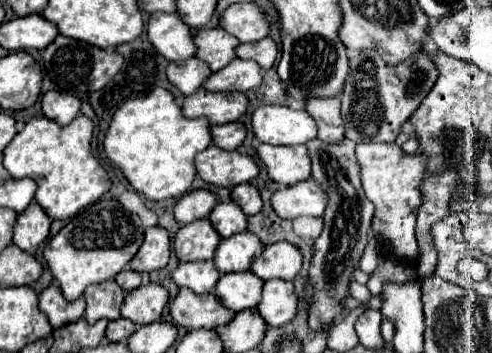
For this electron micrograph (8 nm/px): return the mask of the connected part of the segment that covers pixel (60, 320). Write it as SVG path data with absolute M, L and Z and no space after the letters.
M50 285L40 293L40 311L48 317L48 321L54 329L60 329L60 327L80 319L84 315L84 309L86 309L84 297L80 297L76 301L66 301L62 297L62 291L56 285Z

